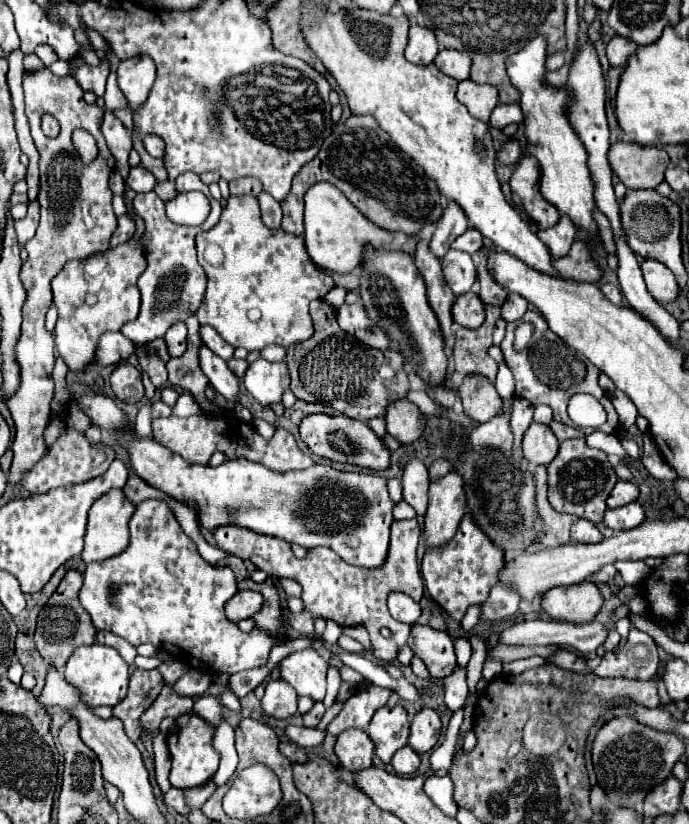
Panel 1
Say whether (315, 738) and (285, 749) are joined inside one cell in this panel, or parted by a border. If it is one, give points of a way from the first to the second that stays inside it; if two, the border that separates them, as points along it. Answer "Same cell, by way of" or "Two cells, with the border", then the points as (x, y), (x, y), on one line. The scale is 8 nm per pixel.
Two cells, with the border (289, 740), (291, 742), (294, 742), (296, 745), (305, 748), (305, 750), (308, 751)

